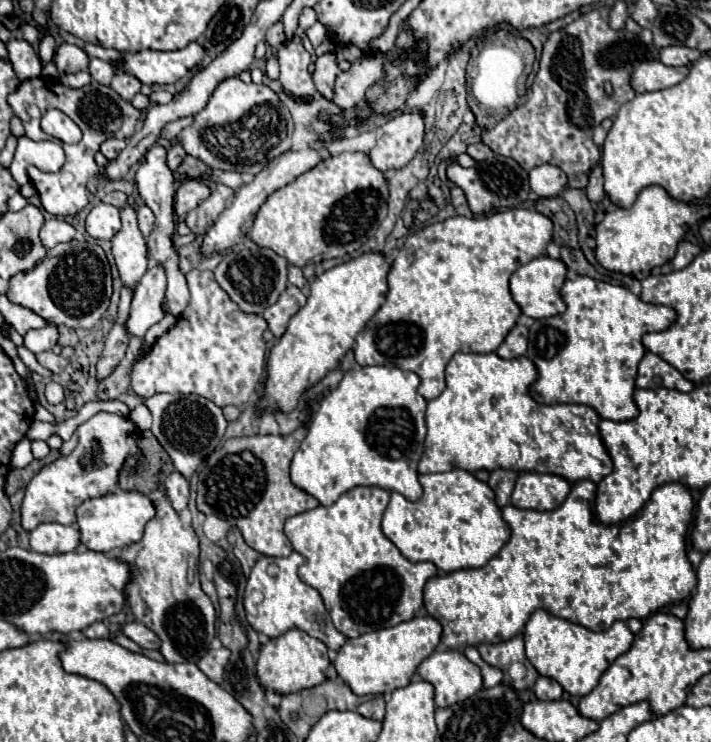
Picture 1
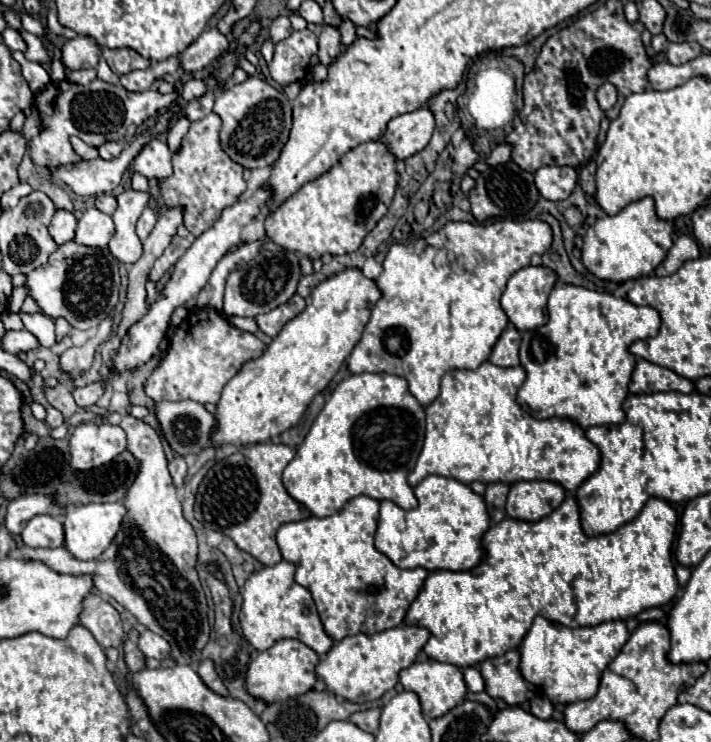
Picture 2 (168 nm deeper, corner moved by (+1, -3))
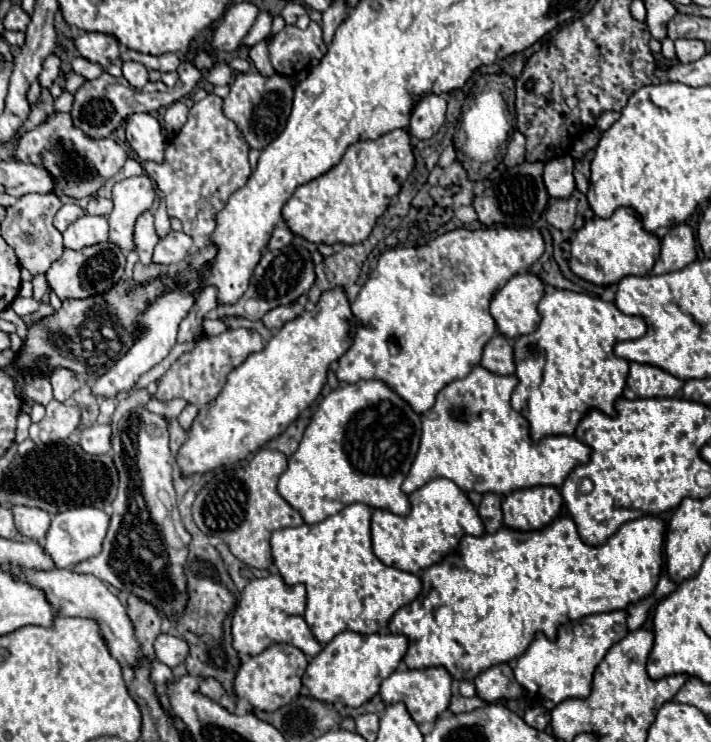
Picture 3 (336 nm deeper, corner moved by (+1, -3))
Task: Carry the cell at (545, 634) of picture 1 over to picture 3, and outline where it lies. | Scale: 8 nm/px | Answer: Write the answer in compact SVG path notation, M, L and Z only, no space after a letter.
M626 610L592 614L558 628L556 640L538 632L528 650L514 662L518 684L526 690L528 706L544 706L552 710L566 698L586 698L592 688L592 674L606 652L628 634Z

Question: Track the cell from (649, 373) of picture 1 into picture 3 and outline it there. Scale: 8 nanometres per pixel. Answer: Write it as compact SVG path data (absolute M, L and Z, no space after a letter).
M630 362L630 374L626 382L624 396L626 398L672 398L682 392L684 382L670 372L652 366L652 364L638 364Z

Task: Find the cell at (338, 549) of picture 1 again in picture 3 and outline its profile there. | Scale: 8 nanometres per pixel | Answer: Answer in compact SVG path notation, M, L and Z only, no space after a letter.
M350 504L318 524L282 528L272 534L272 556L280 576L286 584L304 584L308 590L304 618L320 644L328 644L346 630L358 634L386 630L394 612L416 600L422 590L416 574L390 568L374 556L370 522L370 506Z

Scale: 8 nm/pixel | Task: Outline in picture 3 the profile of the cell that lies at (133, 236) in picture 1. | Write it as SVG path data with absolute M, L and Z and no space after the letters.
M146 174L120 180L112 188L112 200L114 200L114 210L108 216L110 242L118 244L124 252L136 250L134 224L142 212L152 208L156 200L154 184Z

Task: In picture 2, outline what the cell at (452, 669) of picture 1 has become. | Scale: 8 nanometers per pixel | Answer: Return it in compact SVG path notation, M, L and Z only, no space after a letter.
M436 660L416 662L408 668L404 668L398 674L398 682L404 690L412 690L414 694L418 694L422 714L424 714L424 718L430 718L430 720L444 716L448 710L452 710L456 704L460 704L464 700L464 694L466 694L462 670L452 666L452 664L444 664L444 662L436 662Z

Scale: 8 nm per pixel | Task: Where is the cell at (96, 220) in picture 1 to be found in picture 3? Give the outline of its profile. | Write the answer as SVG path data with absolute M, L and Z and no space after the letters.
M84 214L64 232L64 246L72 250L82 250L100 242L108 242L108 220L106 216Z

